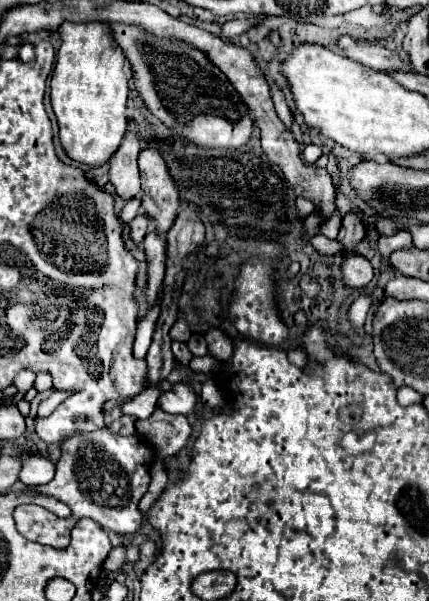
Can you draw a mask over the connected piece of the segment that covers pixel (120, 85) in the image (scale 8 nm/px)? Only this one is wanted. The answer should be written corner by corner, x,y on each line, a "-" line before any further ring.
64,20
58,32
62,46
50,80
50,100
60,126
60,142
72,160
100,166
116,152
128,126
126,100
130,64
122,48
114,48
116,40
106,22
76,24

